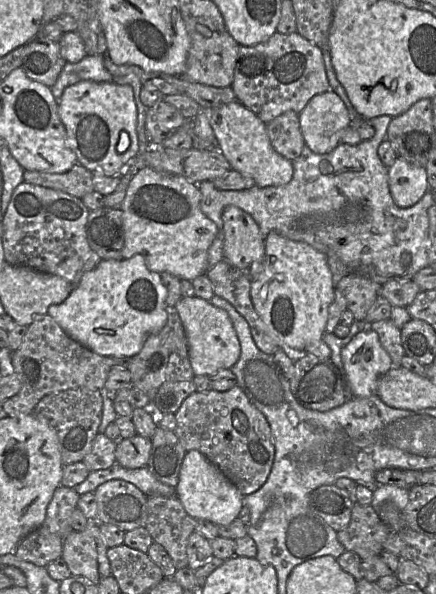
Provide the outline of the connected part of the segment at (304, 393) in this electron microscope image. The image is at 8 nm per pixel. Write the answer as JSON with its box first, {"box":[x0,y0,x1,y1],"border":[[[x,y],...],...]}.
{"box":[290,352,352,412],"border":[[[307,352],[294,361],[294,374],[290,379],[290,388],[303,407],[320,412],[341,406],[352,398],[343,366],[340,369],[330,358],[319,358]]]}

